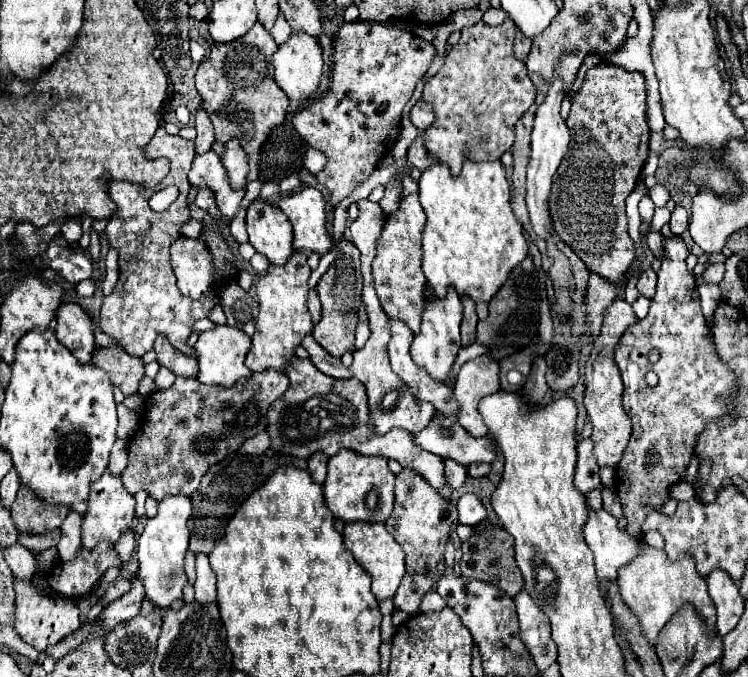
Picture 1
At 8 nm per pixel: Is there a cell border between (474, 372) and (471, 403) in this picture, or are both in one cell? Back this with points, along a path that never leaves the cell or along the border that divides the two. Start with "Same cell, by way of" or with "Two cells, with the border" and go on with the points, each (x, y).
Same cell, by way of (473, 387)

